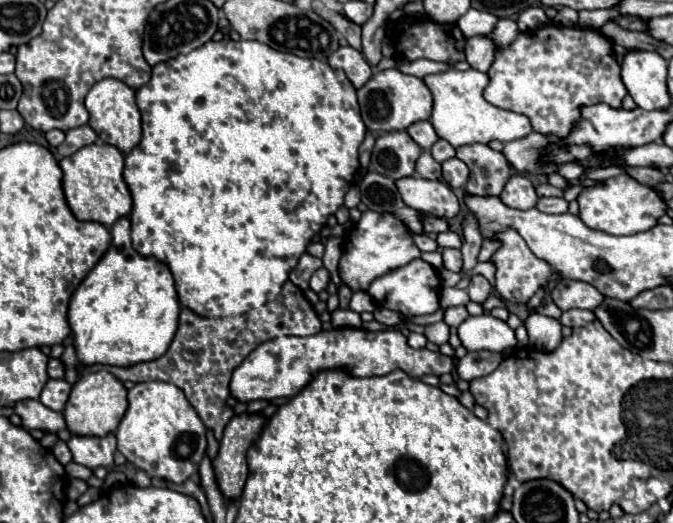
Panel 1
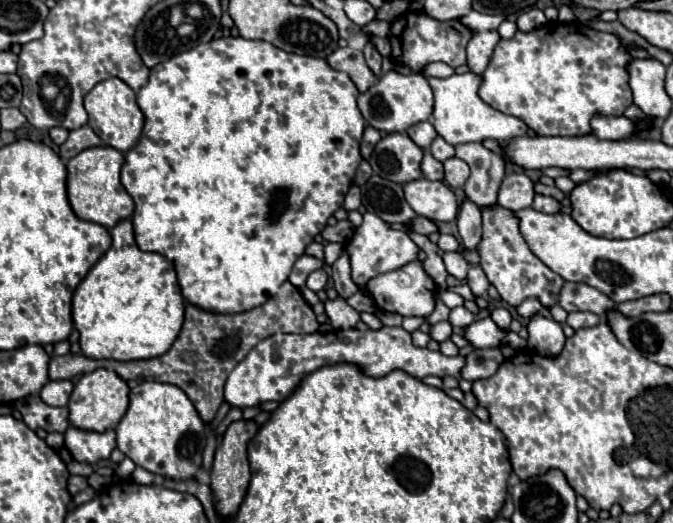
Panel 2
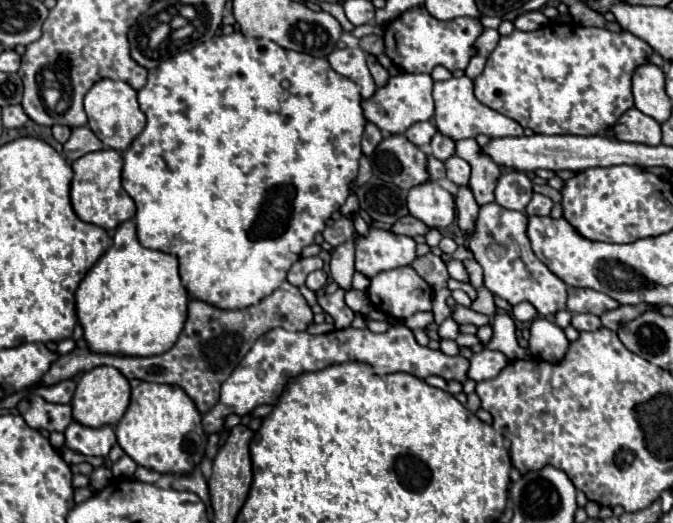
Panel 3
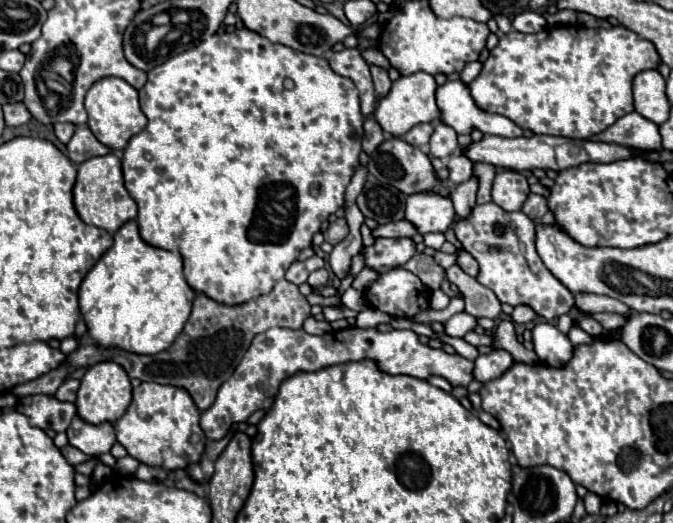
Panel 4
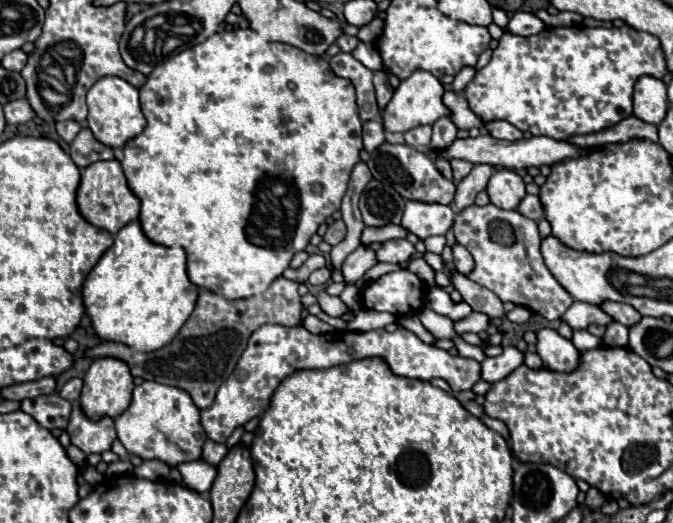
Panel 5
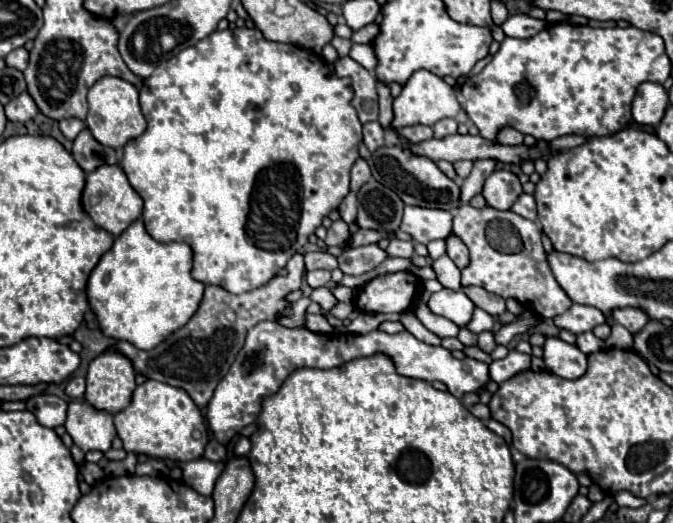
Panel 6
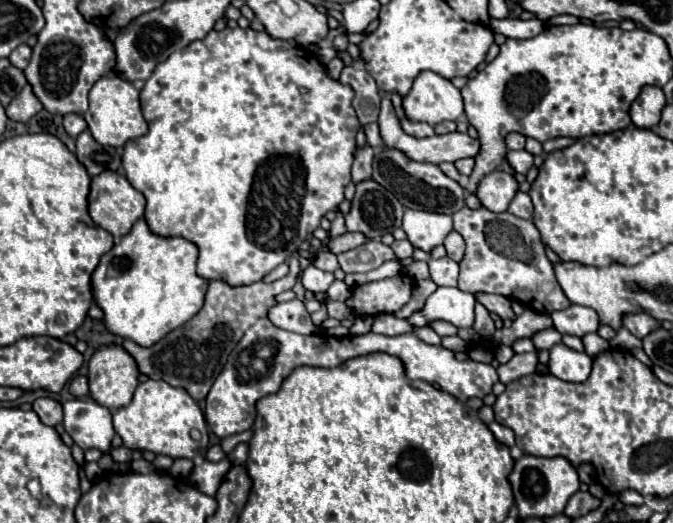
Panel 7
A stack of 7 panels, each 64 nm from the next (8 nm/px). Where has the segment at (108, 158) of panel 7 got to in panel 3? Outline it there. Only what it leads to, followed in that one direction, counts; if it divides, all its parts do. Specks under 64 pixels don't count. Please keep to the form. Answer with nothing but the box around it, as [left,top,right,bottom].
[64,126,104,162]

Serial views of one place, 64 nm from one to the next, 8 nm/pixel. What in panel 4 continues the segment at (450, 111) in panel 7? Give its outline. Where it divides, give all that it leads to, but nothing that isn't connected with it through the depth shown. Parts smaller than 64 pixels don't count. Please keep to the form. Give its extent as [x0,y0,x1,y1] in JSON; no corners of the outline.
[374,72,440,136]

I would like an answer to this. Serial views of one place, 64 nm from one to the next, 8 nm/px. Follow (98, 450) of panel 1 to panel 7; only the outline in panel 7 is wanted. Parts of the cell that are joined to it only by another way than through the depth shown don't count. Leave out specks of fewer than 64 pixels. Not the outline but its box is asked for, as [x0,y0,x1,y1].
[62,398,114,452]

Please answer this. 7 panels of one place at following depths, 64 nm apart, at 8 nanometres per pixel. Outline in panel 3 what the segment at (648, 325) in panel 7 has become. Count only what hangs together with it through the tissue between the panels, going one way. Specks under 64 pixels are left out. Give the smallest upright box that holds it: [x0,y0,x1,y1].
[568,288,620,316]

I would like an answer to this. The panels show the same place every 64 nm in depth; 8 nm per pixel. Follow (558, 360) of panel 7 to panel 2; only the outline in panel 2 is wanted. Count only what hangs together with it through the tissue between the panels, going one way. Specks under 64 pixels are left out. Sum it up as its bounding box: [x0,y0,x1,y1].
[528,314,566,356]

